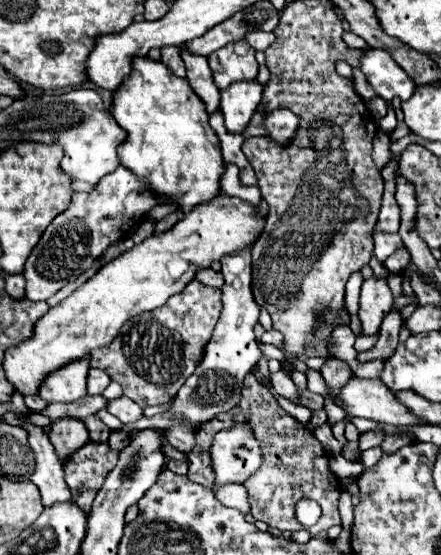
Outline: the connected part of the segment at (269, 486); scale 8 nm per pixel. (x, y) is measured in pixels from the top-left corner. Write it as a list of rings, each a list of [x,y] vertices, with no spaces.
[[[246,376],[244,380],[244,390],[242,390],[242,400],[236,410],[230,410],[228,414],[218,414],[204,430],[196,430],[196,448],[188,454],[188,478],[192,482],[210,486],[212,484],[212,468],[210,468],[210,458],[208,450],[212,444],[212,438],[216,432],[222,428],[228,428],[234,422],[250,422],[252,428],[256,430],[256,436],[260,436],[262,450],[264,450],[264,462],[252,478],[244,484],[250,496],[250,506],[252,506],[252,516],[256,520],[266,522],[272,528],[278,528],[280,532],[296,532],[302,530],[304,526],[296,520],[294,506],[298,504],[300,498],[310,498],[316,500],[322,508],[320,520],[306,528],[312,536],[328,530],[330,526],[342,524],[340,512],[338,512],[338,496],[340,496],[340,482],[336,476],[332,476],[328,468],[328,454],[324,452],[322,444],[316,440],[312,432],[304,428],[294,416],[290,416],[270,394],[270,390],[254,376]]]

